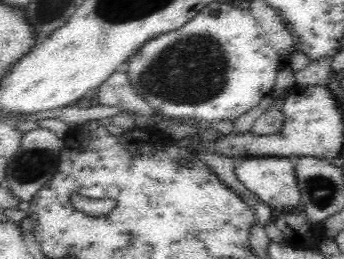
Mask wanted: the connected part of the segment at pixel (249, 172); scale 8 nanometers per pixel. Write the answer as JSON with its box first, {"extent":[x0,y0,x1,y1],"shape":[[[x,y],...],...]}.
{"extent":[233,156,301,211],"shape":[[[251,156],[235,160],[233,173],[239,182],[255,194],[258,200],[268,204],[273,211],[294,210],[300,208],[301,195],[297,188],[297,177],[293,169],[293,160],[281,156]]]}

